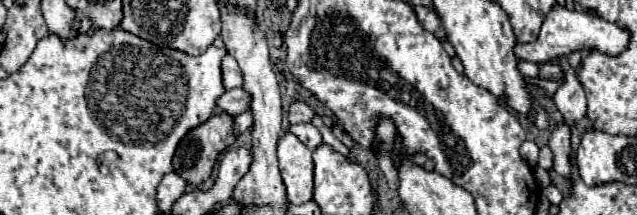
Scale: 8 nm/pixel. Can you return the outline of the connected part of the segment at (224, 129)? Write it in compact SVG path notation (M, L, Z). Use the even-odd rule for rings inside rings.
M215 113L213 117L209 117L205 123L201 123L199 127L191 129L185 139L179 143L175 157L173 157L173 167L175 173L179 173L179 177L183 177L189 185L199 187L205 179L211 177L213 165L217 163L219 155L237 139L235 131L233 131L233 117L229 117L227 113Z

